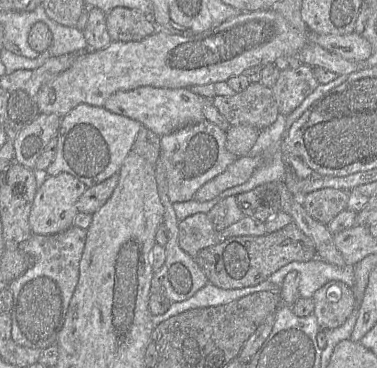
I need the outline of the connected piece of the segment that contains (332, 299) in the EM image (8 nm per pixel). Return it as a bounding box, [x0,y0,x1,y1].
[313,280,355,329]

